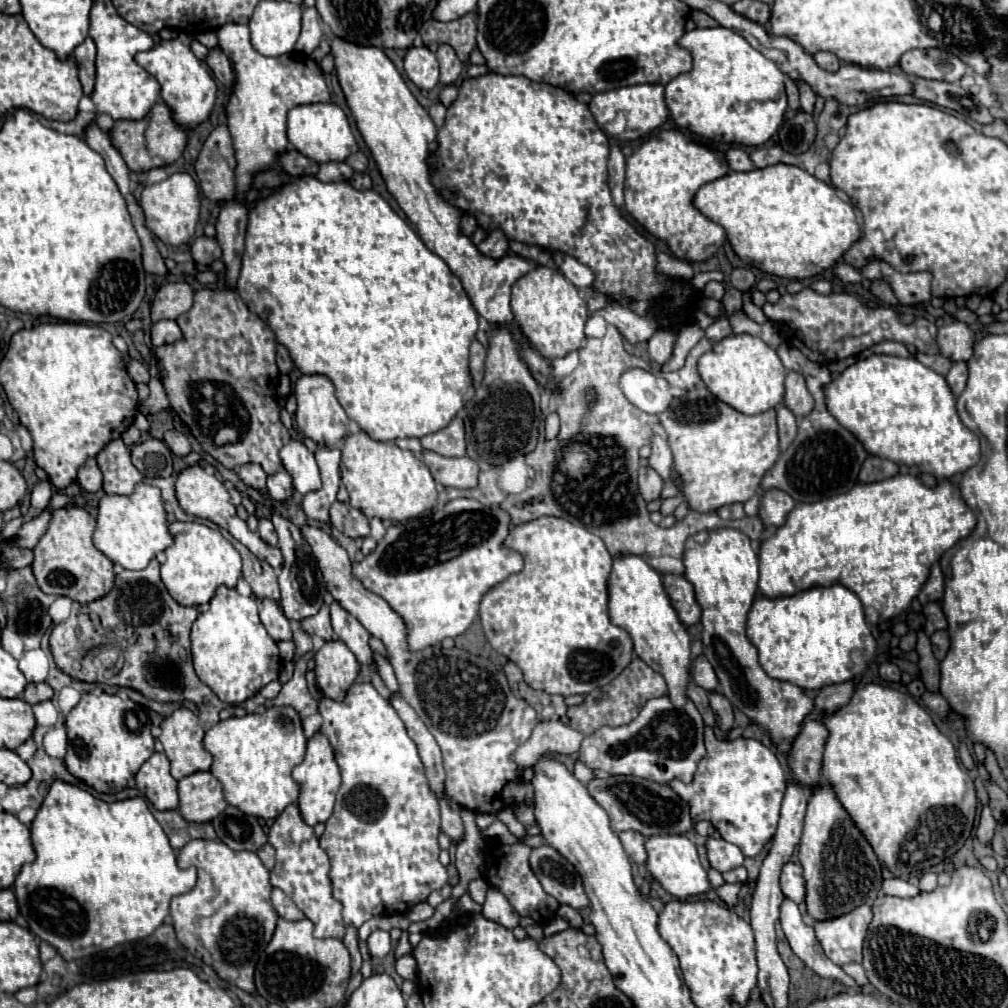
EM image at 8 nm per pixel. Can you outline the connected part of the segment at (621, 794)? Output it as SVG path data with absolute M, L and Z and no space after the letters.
M610 776L604 780L590 780L588 792L608 812L610 826L614 832L634 830L642 836L684 834L694 826L688 804L670 786L654 784L650 780L642 780L636 776Z

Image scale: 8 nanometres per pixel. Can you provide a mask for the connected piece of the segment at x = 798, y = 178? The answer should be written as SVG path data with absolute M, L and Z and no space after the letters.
M774 164L766 168L754 168L750 172L728 172L726 176L704 184L694 194L694 206L708 220L724 228L732 248L744 264L788 280L804 280L824 272L826 268L834 266L860 238L860 224L856 224L852 204L838 198L832 186L790 164Z

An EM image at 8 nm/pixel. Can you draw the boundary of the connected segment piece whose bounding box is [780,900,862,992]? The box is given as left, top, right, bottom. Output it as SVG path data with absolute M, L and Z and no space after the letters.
M784 900L780 908L780 922L790 942L790 948L810 970L814 970L822 978L832 978L840 982L848 990L852 988L854 992L862 992L862 988L854 982L854 978L850 978L840 966L836 966L826 958L826 954L820 950L820 944L814 936L814 928L804 924L802 914L792 900Z

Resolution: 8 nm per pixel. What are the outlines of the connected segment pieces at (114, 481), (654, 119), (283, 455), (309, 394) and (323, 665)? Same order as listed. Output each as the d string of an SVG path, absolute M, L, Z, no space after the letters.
M122 438L112 440L106 448L96 456L98 468L104 476L102 490L106 494L130 494L134 486L142 482L142 474L130 462L130 448L124 444Z
M638 84L638 86L626 86L626 88L596 94L590 102L590 112L596 118L598 126L612 122L616 112L624 112L628 126L626 126L626 132L620 134L620 140L642 138L642 136L650 134L652 130L660 128L668 118L668 108L666 108L666 102L664 102L664 86L660 86L660 84Z
M290 440L282 450L280 450L280 460L288 474L292 476L294 490L300 494L308 494L320 488L320 474L318 474L318 464L314 454L296 440Z
M300 376L296 382L296 400L298 400L298 410L296 410L296 424L298 430L314 440L316 444L326 444L326 448L336 448L346 436L348 436L348 424L350 418L346 416L344 408L340 406L334 384L326 376Z
M328 640L316 652L314 662L316 682L320 690L332 700L342 700L360 672L360 666L354 660L350 648L346 648L346 644L342 644L340 640Z

